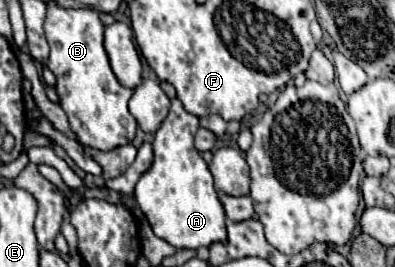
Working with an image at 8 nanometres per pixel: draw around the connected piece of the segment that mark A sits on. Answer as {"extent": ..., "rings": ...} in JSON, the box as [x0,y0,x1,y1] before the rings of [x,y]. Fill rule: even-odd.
{"extent":[134,99,226,249],"rings":[[[172,99],[168,117],[154,133],[154,161],[140,175],[134,199],[146,215],[156,237],[168,241],[178,249],[208,247],[216,241],[226,241],[226,213],[212,185],[212,175],[206,161],[194,147],[198,117],[188,113],[178,99]]]}

